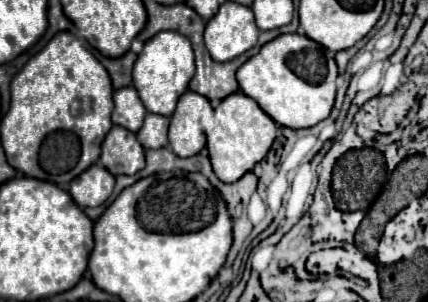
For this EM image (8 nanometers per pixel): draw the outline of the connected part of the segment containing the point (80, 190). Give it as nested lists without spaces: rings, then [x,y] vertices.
[[[93,164],[89,170],[71,180],[69,194],[75,198],[79,208],[95,208],[113,194],[113,186],[113,174],[99,164]]]

